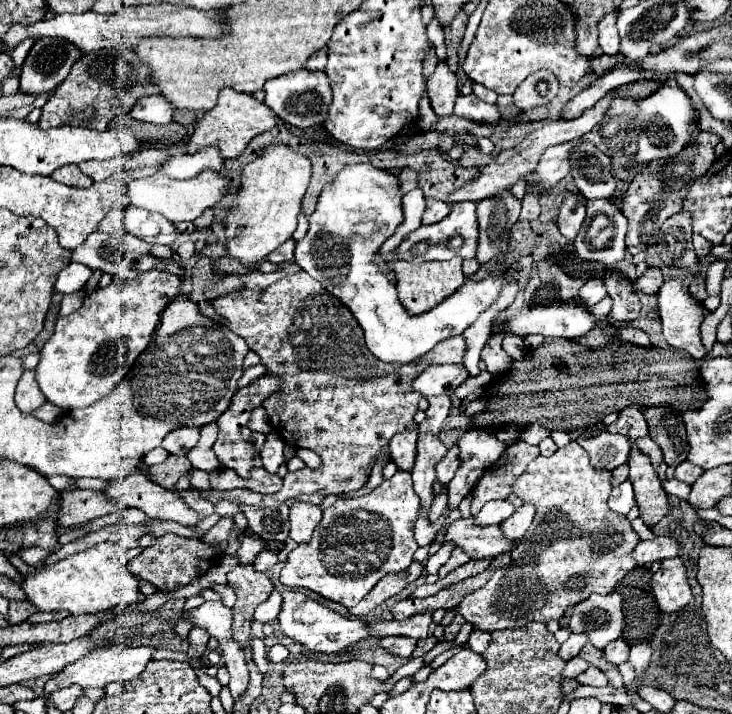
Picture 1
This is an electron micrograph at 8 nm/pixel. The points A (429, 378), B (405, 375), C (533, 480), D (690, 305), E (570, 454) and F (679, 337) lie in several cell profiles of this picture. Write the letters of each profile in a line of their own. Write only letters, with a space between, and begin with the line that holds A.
A
B
C E
D F

